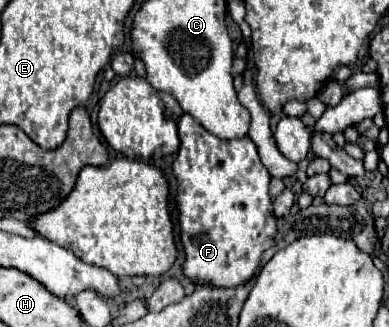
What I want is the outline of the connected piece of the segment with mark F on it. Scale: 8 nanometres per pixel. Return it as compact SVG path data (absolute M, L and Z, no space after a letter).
M184 114L178 122L178 136L180 136L180 152L178 152L178 158L174 160L174 174L176 174L176 180L178 180L178 210L180 210L180 236L182 236L182 246L186 250L186 264L184 264L184 272L186 276L196 282L196 284L212 284L212 286L220 286L220 288L232 288L232 286L240 286L244 282L248 282L260 260L262 260L262 252L268 250L272 246L272 236L276 234L276 218L272 214L272 198L268 194L268 184L270 184L270 174L268 170L264 168L264 164L260 162L258 158L258 152L256 152L256 146L254 142L244 136L244 138L238 138L238 140L220 140L218 136L210 134L208 130L204 130L194 118L190 118L190 114Z

